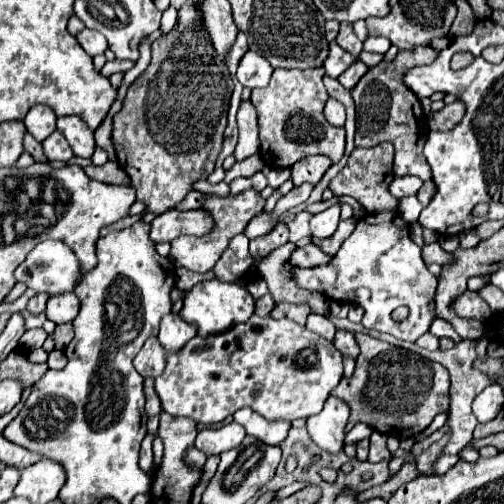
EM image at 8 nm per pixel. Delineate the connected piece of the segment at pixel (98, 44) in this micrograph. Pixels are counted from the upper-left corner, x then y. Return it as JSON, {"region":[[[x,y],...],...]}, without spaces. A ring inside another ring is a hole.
{"region":[[[84,28],[82,32],[78,32],[78,34],[76,34],[76,40],[78,40],[78,44],[80,44],[90,56],[104,54],[104,50],[108,48],[106,38],[104,38],[100,32],[90,30],[90,28]]]}

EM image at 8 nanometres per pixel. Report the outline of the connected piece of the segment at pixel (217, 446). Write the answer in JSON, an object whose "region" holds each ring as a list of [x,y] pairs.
{"region":[[[230,422],[224,424],[222,428],[204,428],[198,432],[194,446],[198,450],[202,450],[206,456],[212,454],[222,454],[226,450],[236,448],[246,436],[244,426],[240,426],[238,422]]]}

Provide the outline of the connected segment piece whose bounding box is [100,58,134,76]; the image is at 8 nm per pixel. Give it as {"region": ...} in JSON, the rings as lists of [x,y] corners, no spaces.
{"region":[[[112,60],[112,62],[106,62],[104,68],[100,70],[104,76],[112,76],[114,72],[128,72],[130,68],[134,66],[134,62],[128,62],[128,60]]]}

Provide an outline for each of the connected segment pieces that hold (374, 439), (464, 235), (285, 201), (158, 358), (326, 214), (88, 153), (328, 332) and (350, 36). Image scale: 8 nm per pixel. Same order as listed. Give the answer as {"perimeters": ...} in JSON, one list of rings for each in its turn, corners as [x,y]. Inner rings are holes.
{"perimeters":[[[[376,430],[373,431],[370,436],[369,462],[378,463],[391,457],[391,453],[388,450],[386,443],[387,438],[388,436],[386,436],[386,434],[382,434]]],[[[474,229],[461,232],[458,237],[462,249],[473,248],[481,241]]],[[[302,184],[302,186],[292,188],[286,196],[282,196],[282,198],[278,200],[278,204],[276,204],[274,212],[272,212],[272,218],[274,218],[274,220],[278,220],[278,218],[280,218],[280,214],[284,214],[286,210],[290,210],[290,208],[294,208],[294,206],[304,204],[304,202],[308,200],[308,196],[310,196],[312,188],[314,188],[312,184]]],[[[150,336],[146,340],[146,344],[142,346],[142,350],[136,354],[134,368],[144,378],[156,378],[156,376],[160,376],[164,364],[166,364],[166,352],[164,352],[164,348],[160,346],[160,342],[158,342],[156,336]]],[[[334,204],[330,208],[326,208],[324,212],[318,212],[312,216],[310,220],[310,228],[312,228],[312,236],[316,238],[330,238],[340,222],[340,206]]],[[[62,116],[58,118],[58,130],[66,136],[68,144],[72,144],[72,150],[80,158],[92,158],[96,150],[94,132],[86,126],[86,122],[80,116]]],[[[310,314],[308,322],[306,322],[306,328],[312,330],[312,332],[318,332],[326,340],[332,340],[334,332],[336,332],[336,326],[324,314]]],[[[342,24],[336,42],[338,42],[338,46],[342,46],[344,50],[348,50],[350,54],[360,54],[360,52],[362,52],[362,42],[354,36],[354,30],[352,30],[350,24]]]]}

